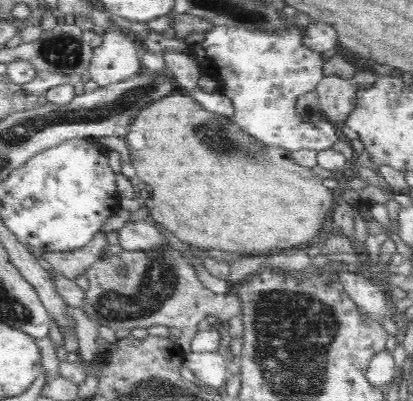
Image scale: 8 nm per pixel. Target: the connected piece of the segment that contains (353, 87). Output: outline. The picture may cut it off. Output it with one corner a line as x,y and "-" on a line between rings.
325,76
316,85
319,107
328,125
344,122
357,103
357,84
341,76

